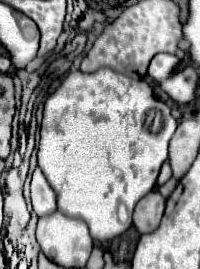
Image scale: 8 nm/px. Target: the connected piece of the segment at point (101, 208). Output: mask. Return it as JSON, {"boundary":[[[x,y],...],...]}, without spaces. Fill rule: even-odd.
{"boundary":[[[108,67],[96,73],[68,73],[62,85],[46,99],[44,119],[40,125],[38,143],[38,167],[50,181],[50,187],[58,197],[58,211],[86,221],[92,239],[112,241],[132,225],[132,211],[136,203],[154,189],[162,163],[168,159],[168,143],[178,123],[170,113],[170,107],[156,101],[152,87],[146,81],[134,81]],[[126,205],[128,219],[120,221],[118,207]]]}

